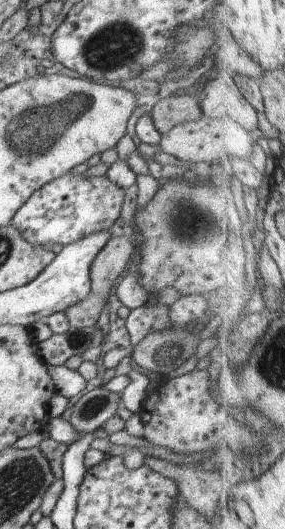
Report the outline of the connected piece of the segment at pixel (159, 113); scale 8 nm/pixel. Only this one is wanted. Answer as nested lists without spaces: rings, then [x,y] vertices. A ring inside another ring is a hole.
[[[168,95],[154,103],[149,111],[156,131],[164,135],[176,124],[190,120],[198,120],[202,117],[196,97],[190,95]]]

